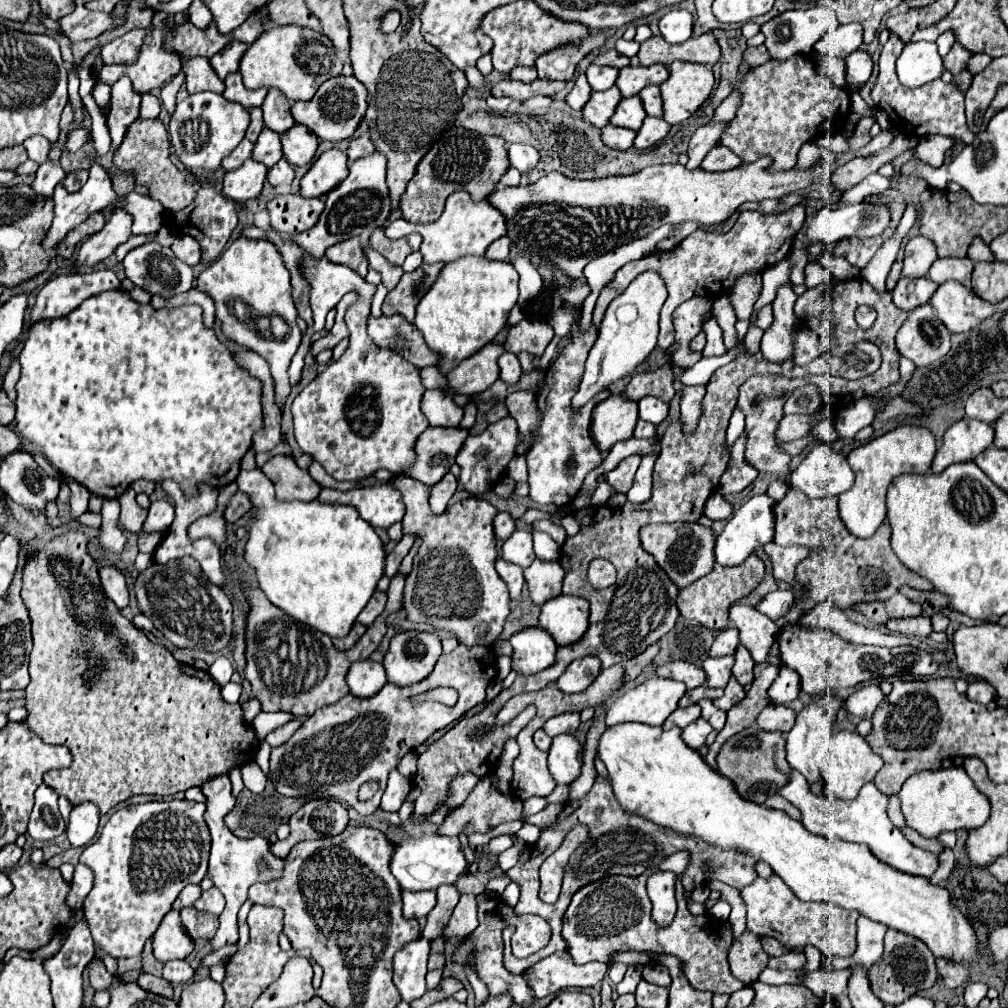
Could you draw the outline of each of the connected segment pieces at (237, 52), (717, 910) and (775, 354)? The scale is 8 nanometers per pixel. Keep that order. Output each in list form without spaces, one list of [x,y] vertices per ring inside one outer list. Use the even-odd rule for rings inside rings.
[[[230,41],[220,53],[216,53],[214,57],[210,57],[210,65],[212,65],[212,69],[216,71],[216,75],[218,75],[220,79],[224,79],[228,73],[238,71],[240,59],[242,59],[242,55],[244,55],[246,49],[248,49],[246,43]]]
[[[722,898],[714,904],[714,907],[708,909],[708,915],[718,921],[728,921],[730,912],[731,906]]]
[[[784,283],[776,291],[776,299],[772,301],[774,325],[762,337],[762,355],[768,361],[782,363],[792,357],[792,339],[798,331],[798,317],[792,311],[796,297],[798,295],[792,291],[792,283]]]

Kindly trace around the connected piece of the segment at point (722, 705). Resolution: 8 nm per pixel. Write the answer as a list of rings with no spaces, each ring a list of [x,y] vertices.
[[[730,677],[730,681],[728,681],[728,685],[724,687],[724,695],[720,697],[720,699],[716,699],[714,701],[714,705],[718,707],[718,709],[724,709],[724,711],[728,711],[730,707],[734,707],[736,703],[740,703],[740,699],[744,699],[744,687],[734,679],[734,677]]]

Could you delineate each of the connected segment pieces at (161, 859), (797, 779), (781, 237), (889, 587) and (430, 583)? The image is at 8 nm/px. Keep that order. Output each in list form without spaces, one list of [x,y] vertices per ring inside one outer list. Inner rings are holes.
[[[150,801],[142,805],[130,805],[116,811],[104,825],[100,837],[86,845],[80,863],[94,871],[94,887],[86,895],[82,911],[88,921],[94,943],[98,943],[108,955],[134,957],[144,949],[146,939],[150,939],[162,917],[172,909],[176,895],[190,883],[200,883],[208,867],[208,847],[210,835],[204,823],[204,803],[194,801]]]
[[[792,771],[790,777],[788,777],[788,783],[778,793],[802,813],[802,819],[800,819],[802,825],[814,835],[822,835],[822,837],[830,837],[830,839],[842,839],[842,841],[850,841],[850,843],[864,843],[882,863],[888,863],[896,871],[902,871],[902,873],[908,873],[908,875],[930,877],[938,867],[938,857],[936,855],[932,855],[930,851],[914,847],[900,833],[900,829],[892,825],[892,821],[886,815],[888,797],[884,793],[880,793],[874,787],[874,783],[866,783],[860,789],[860,795],[858,795],[856,801],[834,805],[830,799],[814,795],[810,791],[804,775],[798,773],[798,771]],[[880,805],[884,805],[884,807],[880,807]]]
[[[800,203],[792,207],[790,211],[784,211],[780,215],[758,215],[756,211],[740,211],[734,227],[726,235],[712,235],[704,231],[696,231],[688,235],[678,247],[672,251],[656,251],[656,255],[648,255],[648,259],[640,259],[636,263],[628,263],[628,267],[620,269],[620,275],[608,285],[624,291],[632,279],[636,279],[642,271],[654,269],[660,271],[662,279],[668,287],[668,299],[662,309],[660,319],[660,339],[658,345],[662,349],[668,349],[674,341],[674,325],[672,325],[672,313],[682,303],[688,301],[694,295],[708,295],[706,289],[712,285],[724,285],[724,291],[732,289],[738,275],[750,273],[750,271],[762,271],[778,261],[782,261],[790,249],[796,231],[800,231],[800,223],[806,219],[806,205]]]
[[[788,487],[786,497],[774,505],[774,521],[776,527],[772,541],[776,545],[802,545],[810,551],[808,557],[796,567],[794,579],[802,585],[802,589],[796,593],[796,603],[790,613],[776,621],[780,629],[796,623],[800,615],[808,613],[820,601],[832,601],[840,609],[848,609],[856,603],[888,599],[902,585],[910,585],[920,591],[934,591],[934,585],[928,579],[904,567],[894,555],[890,547],[888,521],[884,521],[872,537],[858,539],[844,527],[838,515],[838,497],[810,499],[800,489]]]
[[[396,475],[392,483],[402,493],[404,503],[406,503],[406,515],[402,519],[402,533],[412,535],[414,539],[422,539],[418,553],[414,557],[412,571],[406,575],[404,599],[402,599],[402,609],[406,611],[406,617],[416,623],[430,623],[436,629],[446,629],[454,633],[460,643],[468,647],[492,645],[496,637],[502,633],[504,621],[510,613],[508,589],[504,587],[504,581],[498,577],[494,569],[498,549],[496,549],[492,521],[496,517],[496,509],[480,497],[470,497],[464,501],[456,501],[442,515],[434,515],[429,507],[430,489],[426,485],[404,475]]]

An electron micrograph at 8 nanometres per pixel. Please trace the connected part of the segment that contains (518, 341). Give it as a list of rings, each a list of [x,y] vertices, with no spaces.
[[[522,319],[518,325],[508,329],[508,335],[504,339],[504,349],[510,353],[528,351],[532,355],[542,355],[552,337],[554,331],[546,321]]]

